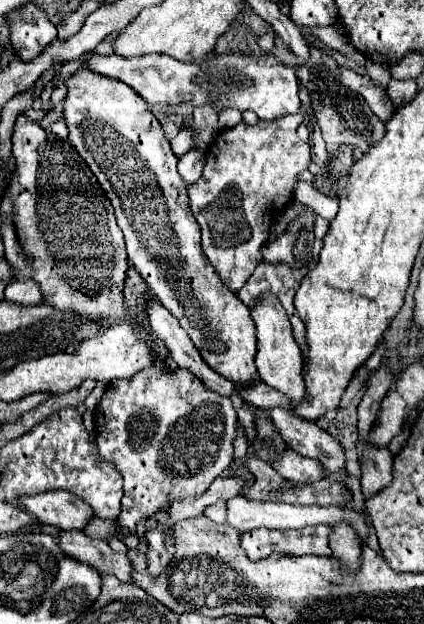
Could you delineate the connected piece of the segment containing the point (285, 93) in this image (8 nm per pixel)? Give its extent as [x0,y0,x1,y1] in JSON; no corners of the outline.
[84,50,300,122]

